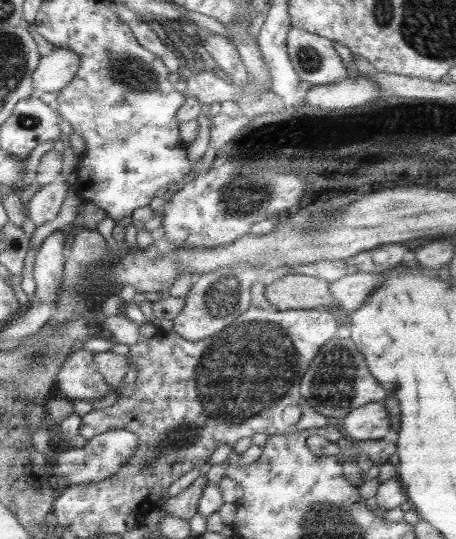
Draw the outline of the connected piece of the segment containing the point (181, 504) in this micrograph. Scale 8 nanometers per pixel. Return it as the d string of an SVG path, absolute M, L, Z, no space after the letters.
M205 475L197 476L185 490L170 496L160 507L161 510L173 518L181 518L181 520L191 518L196 513L199 497L207 482Z

